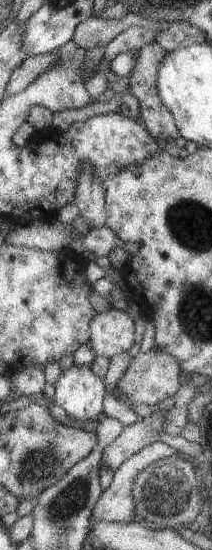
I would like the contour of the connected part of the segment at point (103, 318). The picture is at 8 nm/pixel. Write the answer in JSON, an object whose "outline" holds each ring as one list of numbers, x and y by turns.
{"outline":[[110,307,107,311,98,313,90,321,89,342,95,355,105,355,108,359,121,354,126,349,132,349,132,333,134,323,121,310]]}

